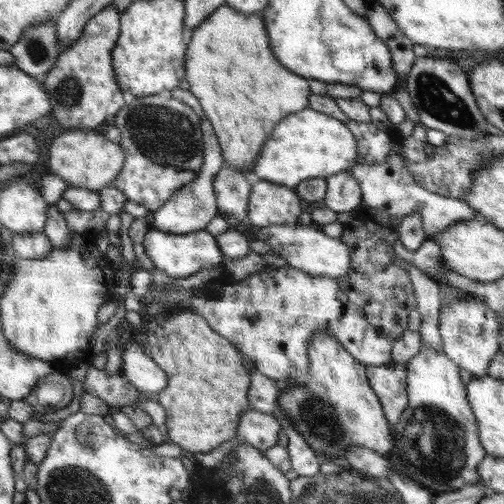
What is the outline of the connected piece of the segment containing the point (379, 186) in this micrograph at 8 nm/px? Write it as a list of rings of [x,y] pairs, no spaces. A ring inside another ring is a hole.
[[[396,144],[390,155],[379,164],[370,164],[365,166],[364,164],[356,163],[352,169],[352,176],[358,180],[358,184],[361,188],[361,203],[366,207],[378,208],[379,211],[388,212],[390,217],[400,222],[402,217],[411,214],[412,212],[418,212],[423,217],[423,229],[427,236],[432,236],[434,233],[440,233],[442,229],[450,227],[450,225],[456,223],[456,221],[462,221],[466,219],[479,218],[462,200],[456,198],[448,198],[447,196],[440,196],[434,192],[429,192],[424,187],[420,186],[412,177],[410,172],[406,171],[407,163],[401,156],[403,147],[401,144]]]

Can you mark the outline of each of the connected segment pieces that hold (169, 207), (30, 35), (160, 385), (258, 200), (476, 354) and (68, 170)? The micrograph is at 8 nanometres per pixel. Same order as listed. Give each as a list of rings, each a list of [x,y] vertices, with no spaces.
[[[200,118],[200,126],[203,133],[203,164],[195,173],[193,182],[179,188],[177,192],[166,200],[166,203],[149,217],[150,227],[167,233],[188,234],[196,230],[205,230],[212,218],[219,215],[217,199],[213,187],[215,175],[224,166],[225,161],[219,148],[219,141],[213,132],[211,122],[208,118]]]
[[[48,19],[26,28],[22,38],[10,47],[9,51],[14,57],[13,66],[26,71],[34,79],[45,80],[61,53],[56,24],[56,19]]]
[[[138,346],[124,349],[123,361],[121,373],[134,388],[146,394],[158,394],[168,384],[168,376],[164,370]]]
[[[254,180],[248,202],[248,222],[257,227],[292,224],[302,213],[300,198],[287,186]]]
[[[470,293],[452,299],[440,308],[439,332],[444,354],[461,369],[468,370],[475,377],[488,375],[488,364],[498,354],[501,338],[501,321],[486,303]]]
[[[65,130],[56,136],[48,148],[48,165],[51,175],[62,178],[68,185],[100,191],[113,184],[125,165],[125,152],[119,144],[106,140],[96,132]]]

